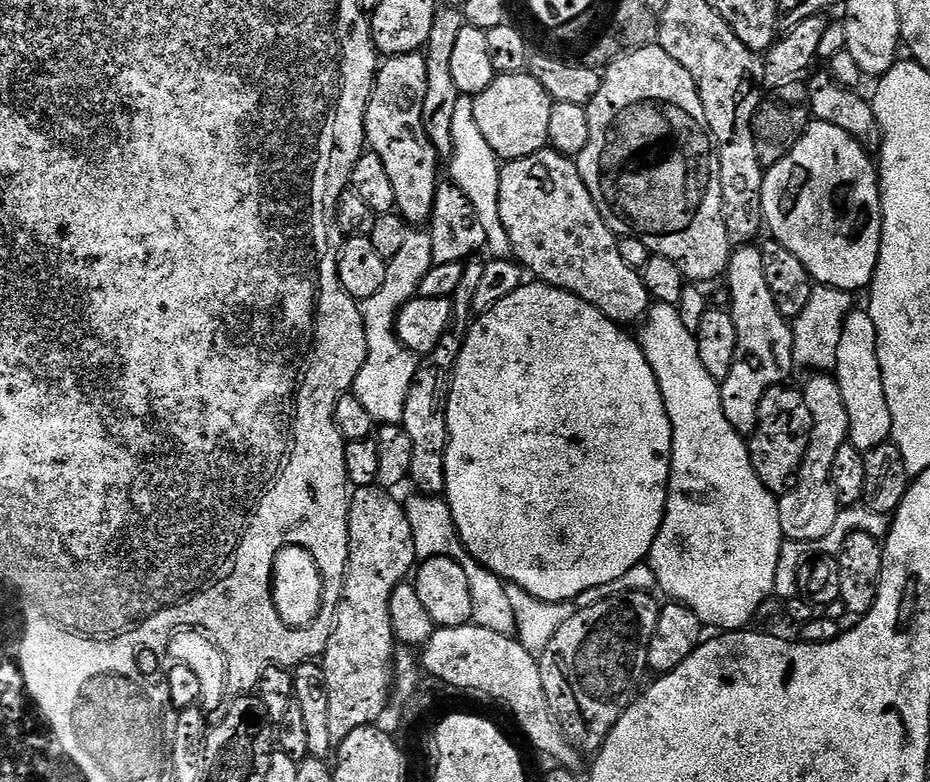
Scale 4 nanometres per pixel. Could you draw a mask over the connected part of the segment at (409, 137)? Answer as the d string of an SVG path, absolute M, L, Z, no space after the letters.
M423 55L389 56L377 67L376 83L372 85L372 96L364 115L367 147L382 158L386 175L394 186L395 211L412 226L431 221L438 183L436 148L428 137L429 130L423 126L422 106L426 86L426 62Z

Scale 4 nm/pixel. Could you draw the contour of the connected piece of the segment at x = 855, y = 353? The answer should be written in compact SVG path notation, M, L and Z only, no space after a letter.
M853 310L844 320L834 375L850 418L848 443L863 453L879 444L889 443L892 434L890 406L886 406L886 390L882 386L882 370L878 366L878 334L867 311Z

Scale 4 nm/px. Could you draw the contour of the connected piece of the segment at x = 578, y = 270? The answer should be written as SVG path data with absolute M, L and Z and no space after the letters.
M545 150L507 161L500 169L498 210L512 243L512 256L529 273L532 271L539 283L561 288L590 302L590 306L606 313L621 326L628 326L631 320L639 321L647 313L650 297L639 271L626 266L618 237L606 226L598 206L594 206L594 198L590 198L590 190L586 190L586 182L582 182L575 159Z

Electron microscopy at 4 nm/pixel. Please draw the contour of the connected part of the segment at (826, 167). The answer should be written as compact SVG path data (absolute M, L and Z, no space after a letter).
M813 119L809 123L808 129L804 131L804 137L793 146L790 154L786 154L786 158L782 158L782 162L778 162L774 167L765 171L764 181L762 182L762 210L764 211L767 231L772 231L769 232L771 239L776 240L782 246L786 246L786 250L790 250L790 254L794 254L794 258L798 258L798 262L802 262L802 266L806 266L806 270L817 285L825 284L831 288L853 294L859 293L859 288L867 289L874 278L874 270L880 253L882 222L884 221L882 218L882 202L880 201L880 174L873 157L871 160L868 156L871 156L869 149L863 148L857 140L850 138L850 134L846 134L846 130L842 130L830 122Z

